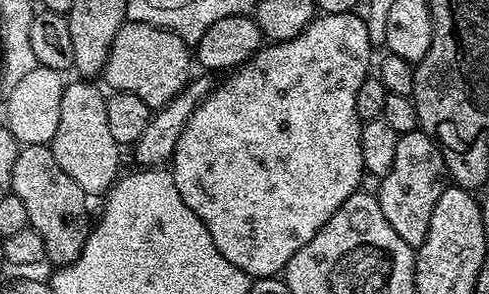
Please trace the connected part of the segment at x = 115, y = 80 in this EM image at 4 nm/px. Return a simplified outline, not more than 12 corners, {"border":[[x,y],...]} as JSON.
{"border":[[125,21],[101,79],[158,109],[193,75],[180,35]]}

